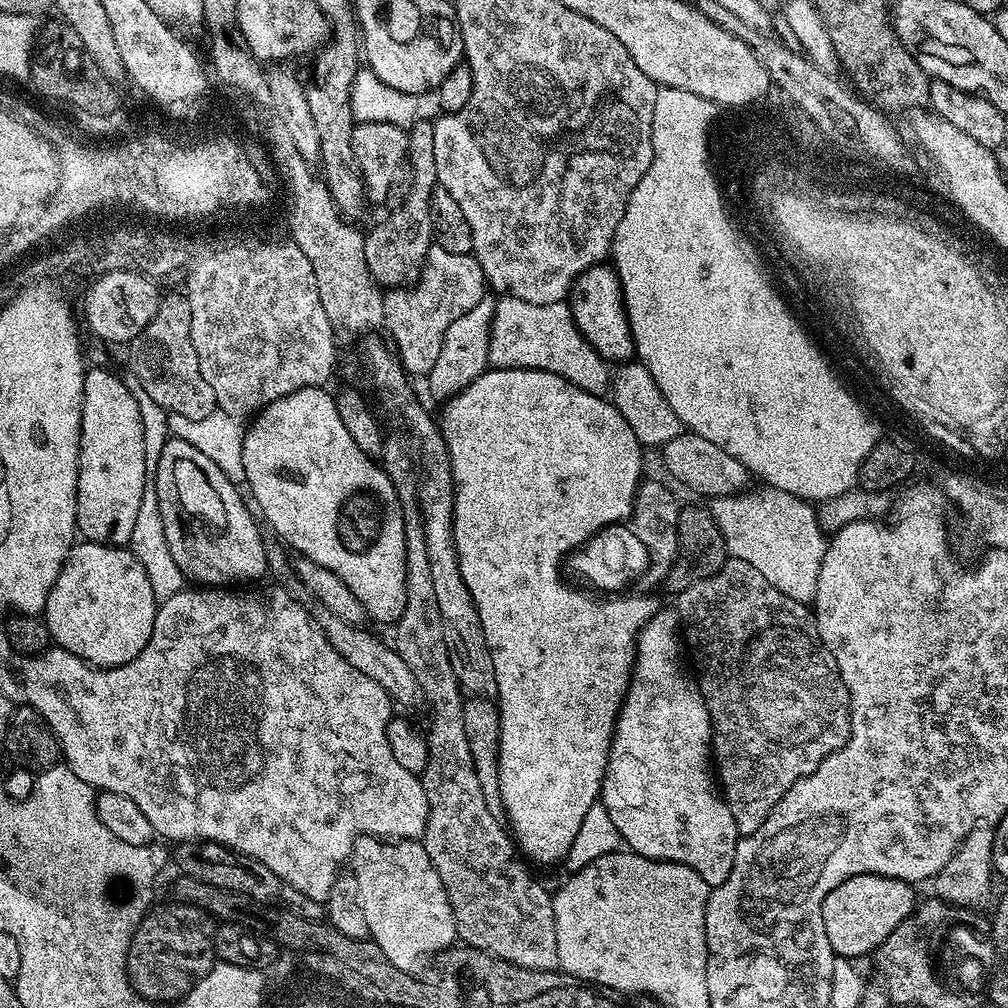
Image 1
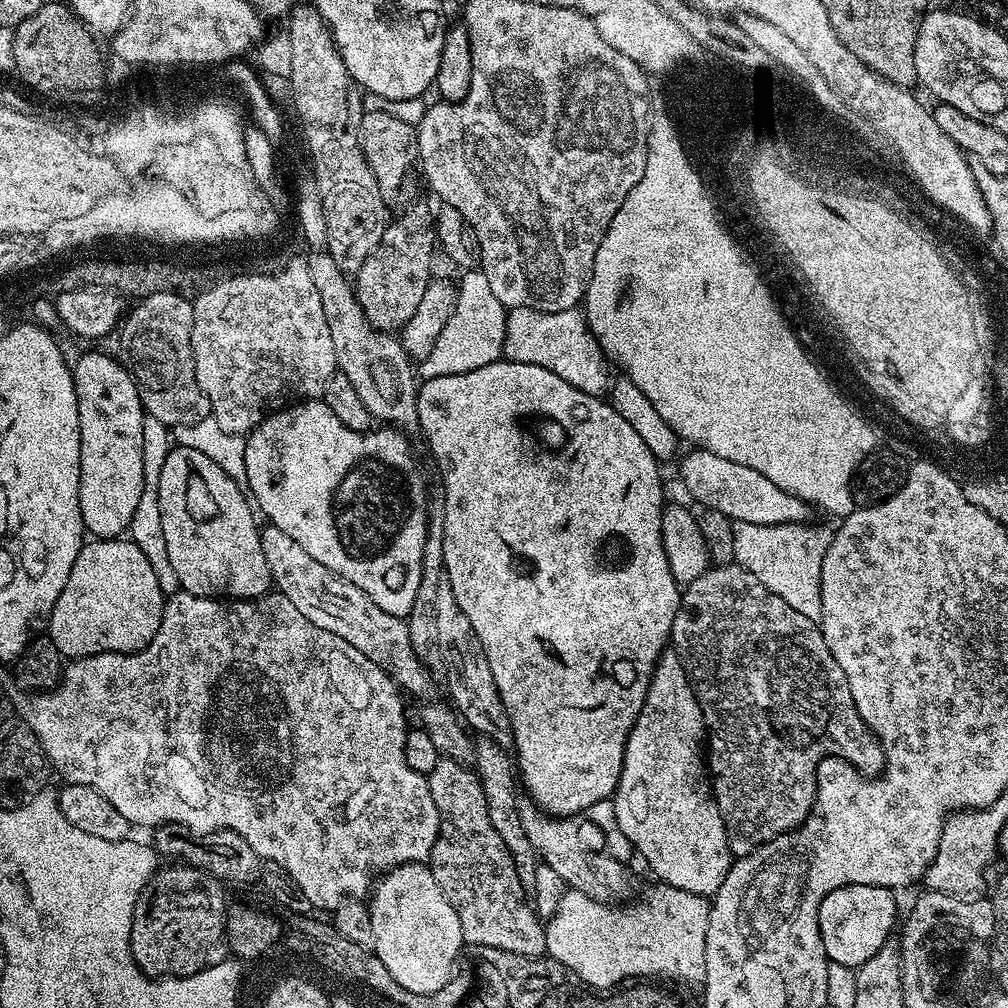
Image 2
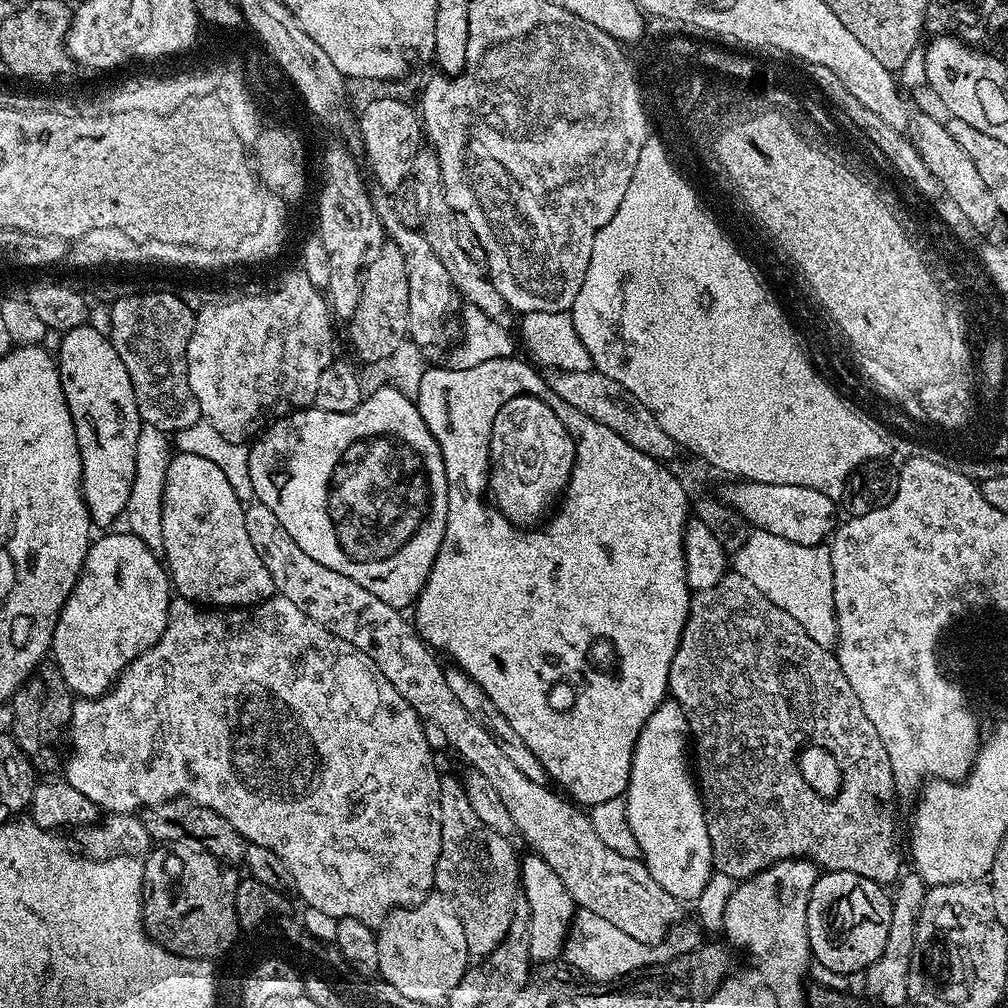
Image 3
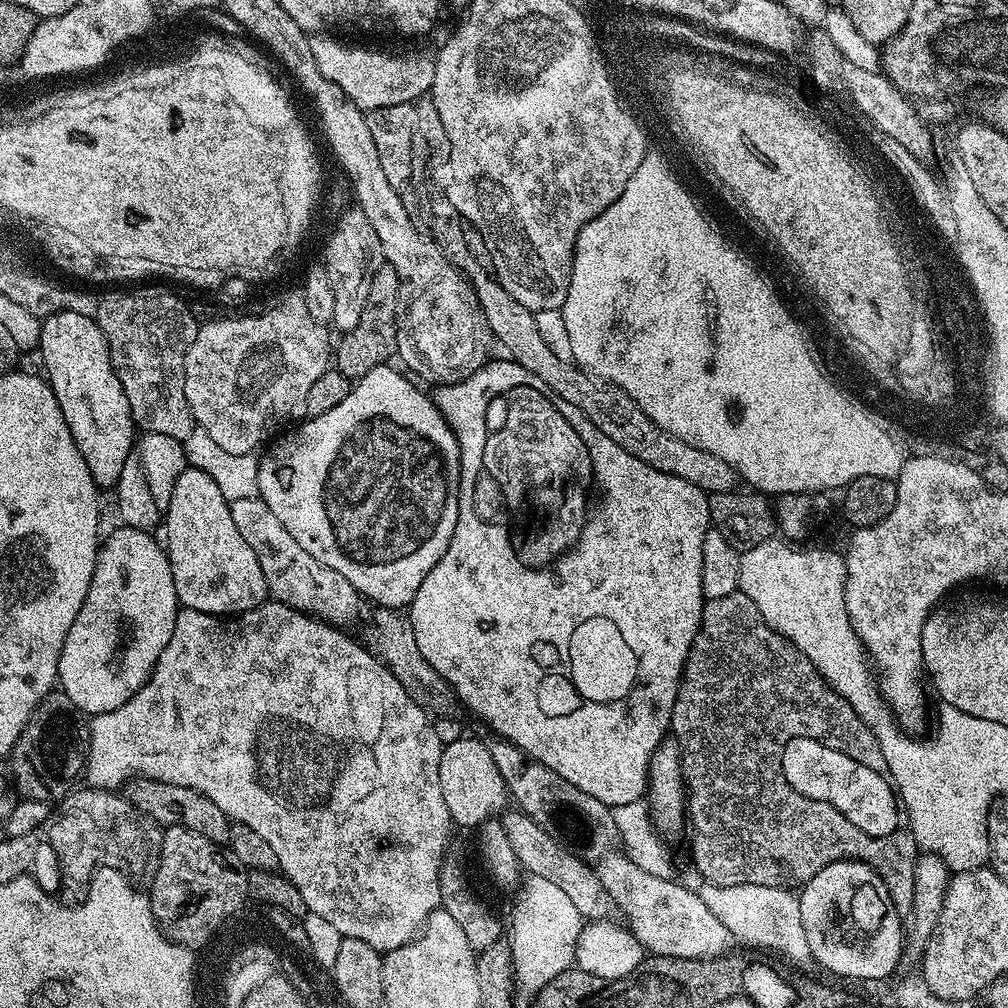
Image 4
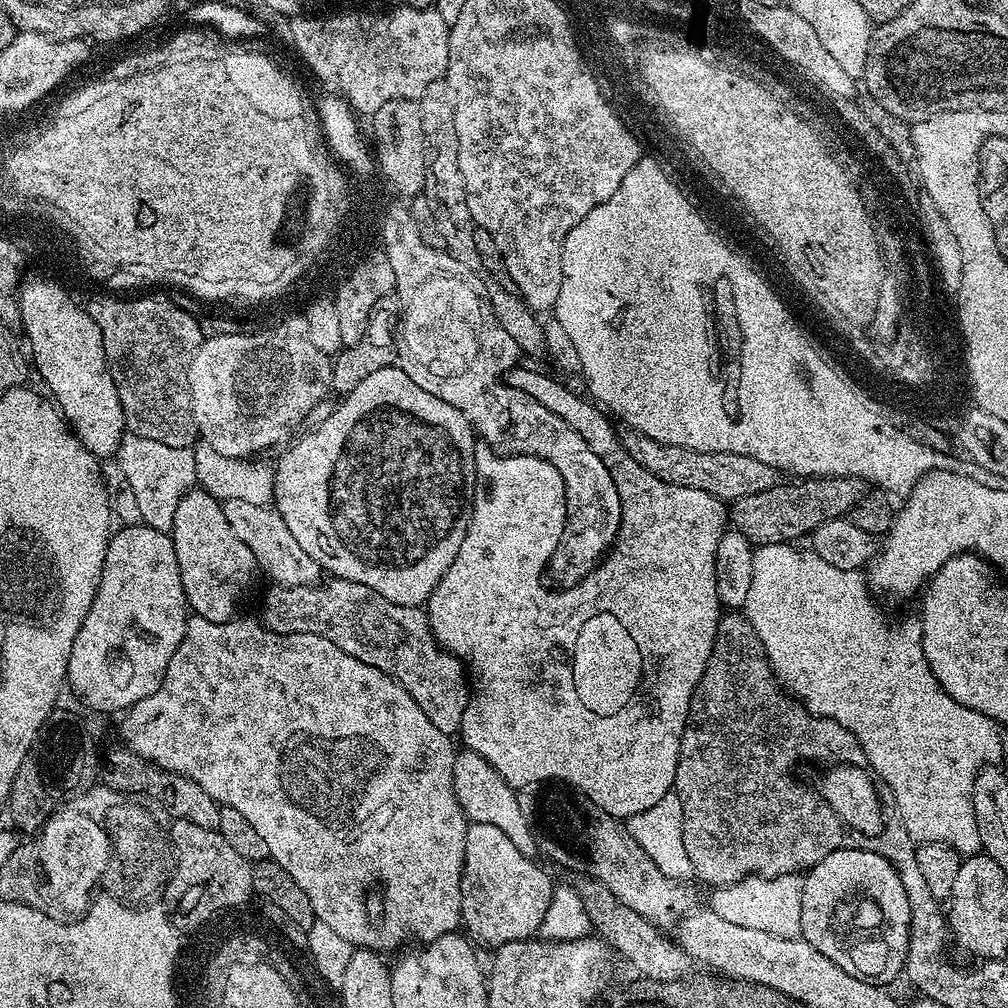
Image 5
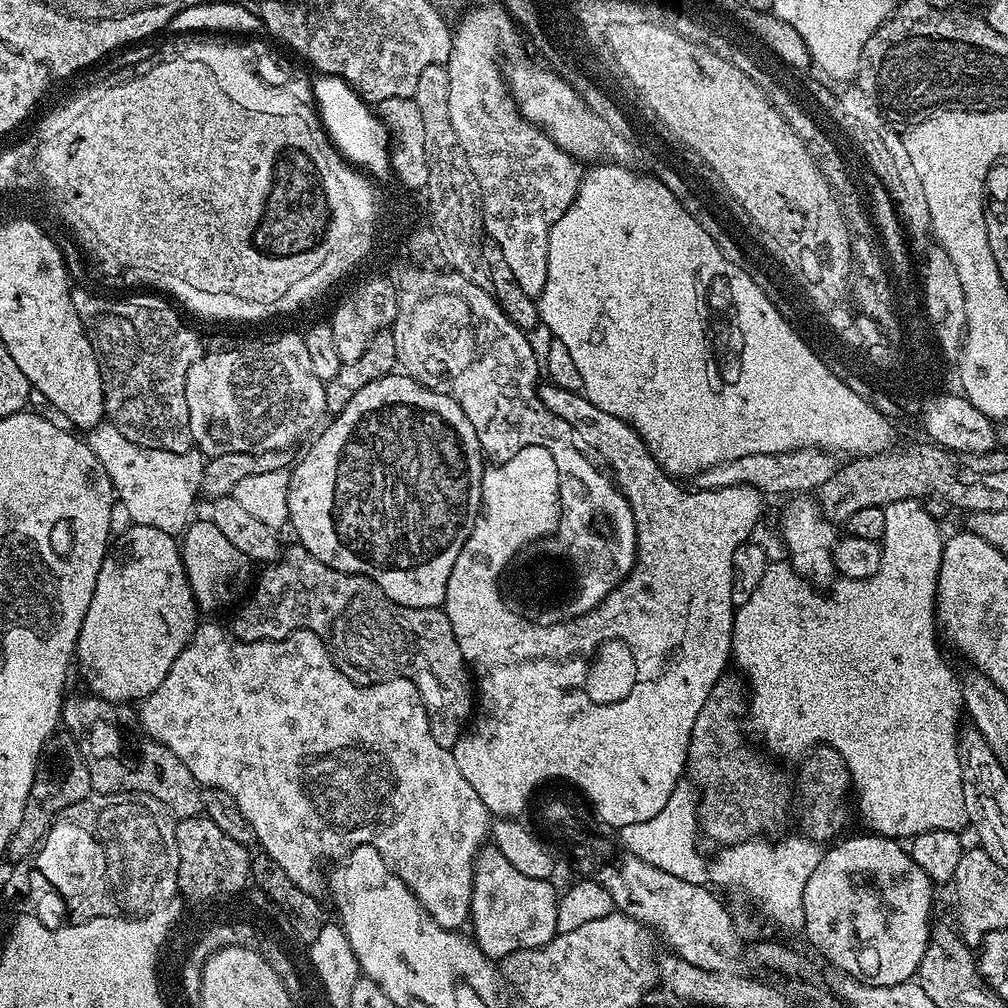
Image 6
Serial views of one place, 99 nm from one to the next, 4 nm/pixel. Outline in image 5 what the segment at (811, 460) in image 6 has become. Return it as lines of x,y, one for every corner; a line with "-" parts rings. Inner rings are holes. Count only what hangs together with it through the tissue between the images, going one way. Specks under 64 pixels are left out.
625,427
623,431
619,433
620,444
628,451
630,458
638,462
638,466
650,470
654,478
662,478
662,482
686,486
686,490
706,490
706,494
714,498
731,502
738,498
746,498
749,494
762,494
762,490
770,490
778,482
776,469
746,454
686,450
682,446
654,442
654,438
646,438
646,434
636,432
630,427

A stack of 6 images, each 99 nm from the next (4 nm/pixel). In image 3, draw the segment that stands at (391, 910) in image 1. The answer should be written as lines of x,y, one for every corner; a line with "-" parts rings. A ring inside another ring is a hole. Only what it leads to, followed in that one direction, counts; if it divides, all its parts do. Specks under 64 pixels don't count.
429,894
420,904
411,908
395,908
380,925
376,941
379,975
390,986
394,986
398,994
414,1002
426,1002
432,1006
435,1005
435,1000
443,1001
448,993
458,986
464,972
470,967
466,934
462,934
462,922
458,922
458,914
454,914
450,902
439,894

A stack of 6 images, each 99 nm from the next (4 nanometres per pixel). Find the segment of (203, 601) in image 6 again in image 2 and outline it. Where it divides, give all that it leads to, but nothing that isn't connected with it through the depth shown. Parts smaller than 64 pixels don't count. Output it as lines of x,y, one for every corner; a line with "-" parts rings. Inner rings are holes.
179,446
169,450
162,465
162,474
158,477
158,510
162,518
162,538
166,538
166,555
170,557
170,566
174,566
177,585
183,591
238,600
254,600
268,595
273,582
270,566
266,566
266,557
262,554
261,525
256,524
257,513
245,489
235,484
226,470
210,462
206,454

